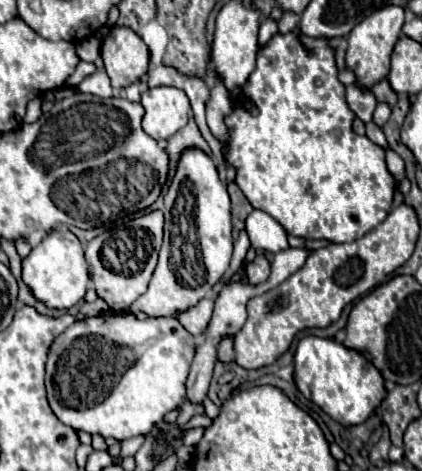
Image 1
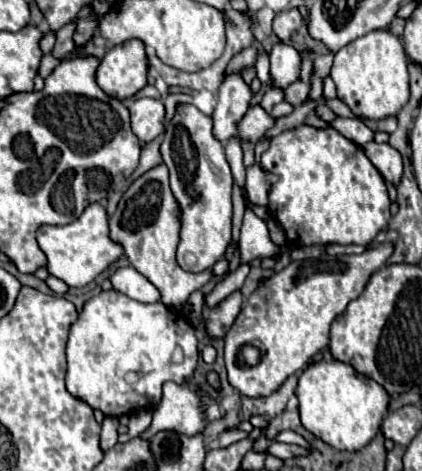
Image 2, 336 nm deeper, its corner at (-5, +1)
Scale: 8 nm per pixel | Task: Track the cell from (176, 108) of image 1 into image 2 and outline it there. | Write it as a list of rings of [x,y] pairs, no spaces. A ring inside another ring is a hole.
[[[135,99],[129,107],[131,111],[131,127],[133,133],[143,141],[153,141],[163,133],[165,125],[165,105],[161,99]]]

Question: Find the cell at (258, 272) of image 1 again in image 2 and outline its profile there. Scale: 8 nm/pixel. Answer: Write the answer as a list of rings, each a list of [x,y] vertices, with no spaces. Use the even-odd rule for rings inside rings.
[[[235,291],[233,295],[225,297],[215,309],[207,313],[207,335],[211,337],[223,337],[227,329],[233,325],[235,317],[239,315],[239,309],[243,305],[241,291]]]

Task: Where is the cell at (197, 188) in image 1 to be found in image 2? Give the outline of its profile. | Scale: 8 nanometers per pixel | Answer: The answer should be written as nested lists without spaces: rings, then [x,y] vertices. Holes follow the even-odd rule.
[[[179,105],[161,143],[161,157],[171,175],[171,191],[179,205],[179,245],[177,265],[191,273],[211,269],[223,259],[231,241],[231,189],[233,175],[225,149],[213,135],[211,117],[193,105]]]

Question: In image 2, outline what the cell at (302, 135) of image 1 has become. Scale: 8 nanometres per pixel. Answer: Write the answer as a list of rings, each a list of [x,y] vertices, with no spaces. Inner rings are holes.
[[[299,125],[297,129],[283,131],[281,135],[273,137],[269,143],[269,149],[261,155],[259,161],[261,169],[277,175],[277,181],[269,189],[269,209],[273,211],[273,217],[283,225],[287,241],[297,245],[369,245],[375,235],[389,223],[389,193],[383,175],[373,167],[373,163],[367,159],[363,149],[343,137],[337,129],[331,125],[327,127],[311,127],[311,125]]]

